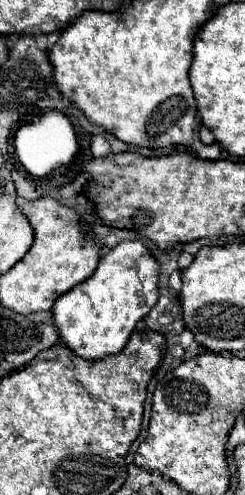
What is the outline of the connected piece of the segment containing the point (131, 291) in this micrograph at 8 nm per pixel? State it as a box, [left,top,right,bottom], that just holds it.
[53,241,159,361]

